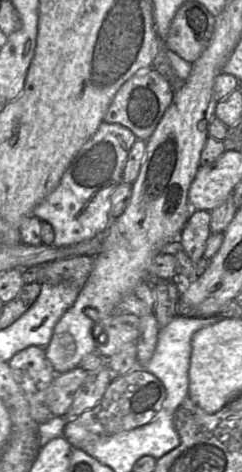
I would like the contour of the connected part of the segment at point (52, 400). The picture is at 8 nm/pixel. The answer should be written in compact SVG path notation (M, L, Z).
M76 367L55 376L47 389L47 405L54 416L66 415L87 373L82 367Z

